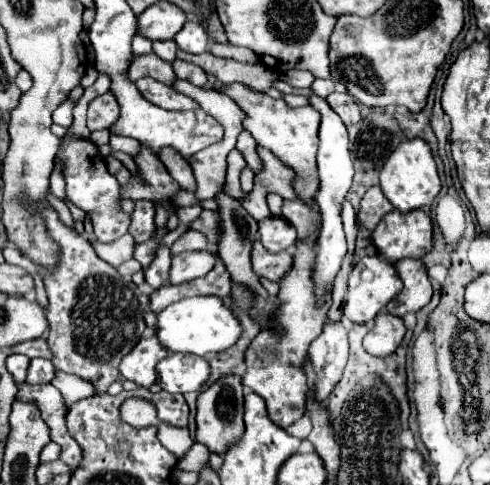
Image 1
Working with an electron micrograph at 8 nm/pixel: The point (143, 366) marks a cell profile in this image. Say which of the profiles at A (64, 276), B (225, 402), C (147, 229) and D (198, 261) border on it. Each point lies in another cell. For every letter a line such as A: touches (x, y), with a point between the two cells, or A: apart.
A: touches (126, 355)
B: apart
C: apart
D: apart

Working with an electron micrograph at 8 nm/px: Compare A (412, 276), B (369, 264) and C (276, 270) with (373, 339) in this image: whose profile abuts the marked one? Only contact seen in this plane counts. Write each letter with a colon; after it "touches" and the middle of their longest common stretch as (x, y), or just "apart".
A: touches (392, 314)
B: touches (374, 317)
C: apart

